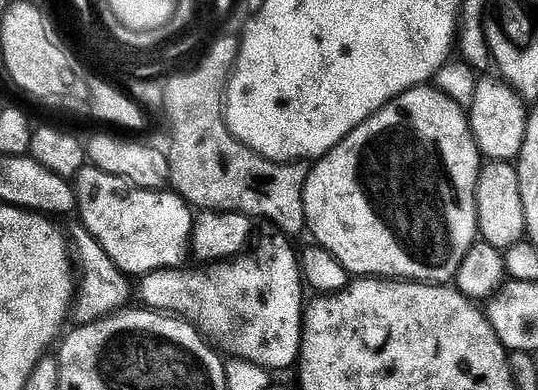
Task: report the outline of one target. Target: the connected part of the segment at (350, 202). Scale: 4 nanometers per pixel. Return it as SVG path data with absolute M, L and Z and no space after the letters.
M390 103L372 113L356 130L352 130L352 134L345 136L327 156L321 157L311 167L304 186L306 228L314 235L311 236L313 243L330 251L351 277L421 282L426 277L426 268L410 264L410 260L398 252L398 244L390 240L390 232L386 232L386 228L374 220L374 212L366 208L366 200L362 200L362 192L358 192L358 180L354 180L354 168L358 168L358 152L362 152L362 144L366 144L374 132L382 132L386 124L390 124Z

